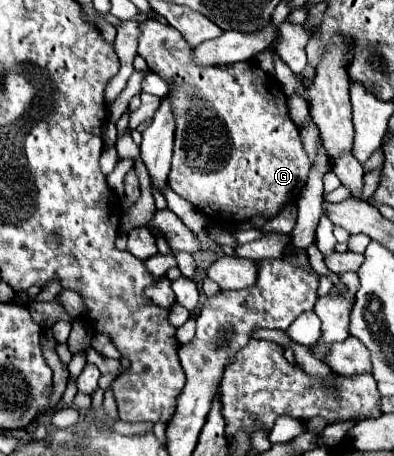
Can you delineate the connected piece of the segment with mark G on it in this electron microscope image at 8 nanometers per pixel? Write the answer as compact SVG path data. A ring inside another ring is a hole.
M147 19L139 23L139 29L137 53L147 61L153 73L165 75L165 79L173 79L175 83L173 91L169 91L169 95L177 95L177 103L173 103L173 111L177 111L177 129L169 173L171 189L193 203L209 219L231 217L235 221L247 221L251 217L273 219L279 215L305 187L311 159L303 149L297 125L291 121L287 111L287 97L281 93L275 77L261 71L255 61L207 69L193 67L193 63L189 63L191 47L181 39L181 33L175 27Z

